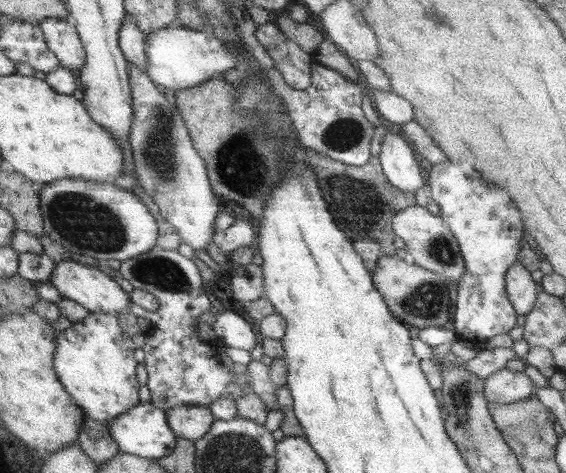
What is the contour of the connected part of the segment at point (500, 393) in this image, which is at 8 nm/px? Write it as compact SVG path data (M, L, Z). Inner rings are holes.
M506 368L493 373L485 381L486 398L497 405L523 401L534 394L536 389L525 373Z

